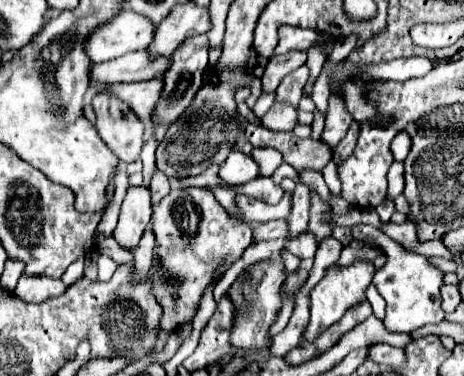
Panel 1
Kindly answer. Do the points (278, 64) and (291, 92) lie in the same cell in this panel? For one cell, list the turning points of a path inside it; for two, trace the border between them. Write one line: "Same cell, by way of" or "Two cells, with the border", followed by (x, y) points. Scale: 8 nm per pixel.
Two cells, with the border (276, 92), (281, 81), (289, 73), (296, 71), (299, 67), (306, 64)

